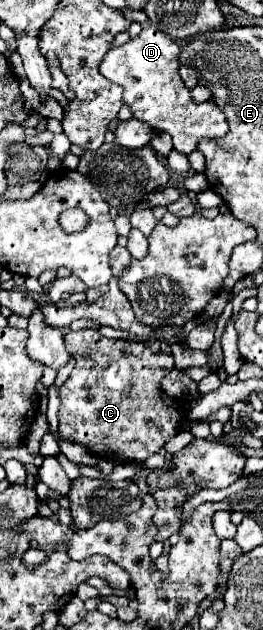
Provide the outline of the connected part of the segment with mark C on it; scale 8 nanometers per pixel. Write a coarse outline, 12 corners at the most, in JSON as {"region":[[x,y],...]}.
{"region":[[64,336],[58,434],[112,462],[176,436],[170,352]]}

